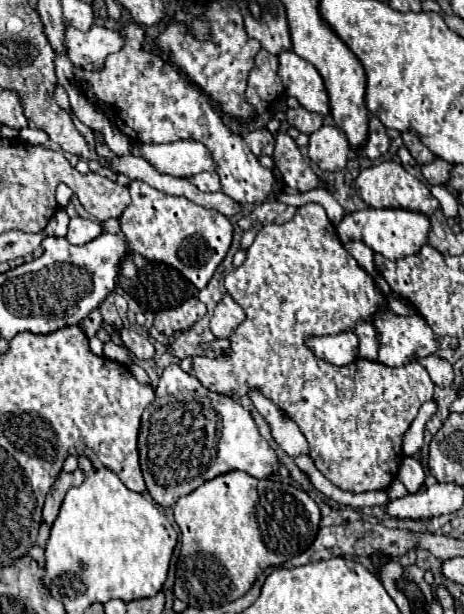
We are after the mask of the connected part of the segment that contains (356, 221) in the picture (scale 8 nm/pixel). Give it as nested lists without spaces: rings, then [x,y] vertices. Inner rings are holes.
[[[367,207],[363,211],[355,211],[343,217],[341,223],[335,225],[337,235],[343,243],[347,241],[363,241],[367,247],[371,247],[375,253],[381,253],[383,257],[397,261],[401,257],[407,257],[411,253],[417,253],[429,233],[429,219],[421,213],[405,211],[405,209],[373,209]]]

